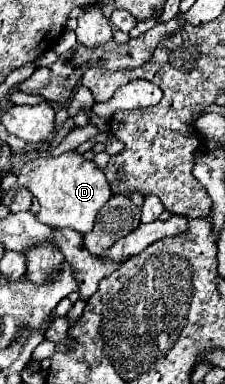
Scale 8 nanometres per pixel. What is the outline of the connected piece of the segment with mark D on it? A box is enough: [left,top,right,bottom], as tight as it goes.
[17,151,111,235]

